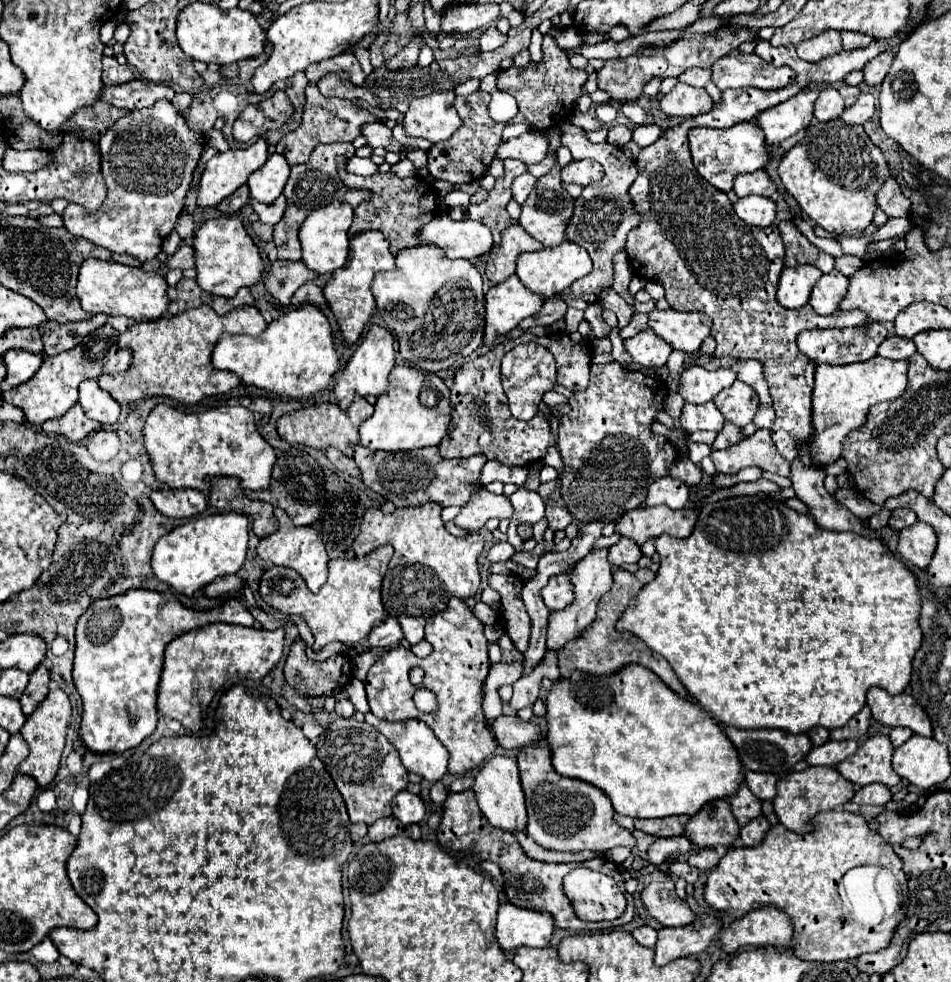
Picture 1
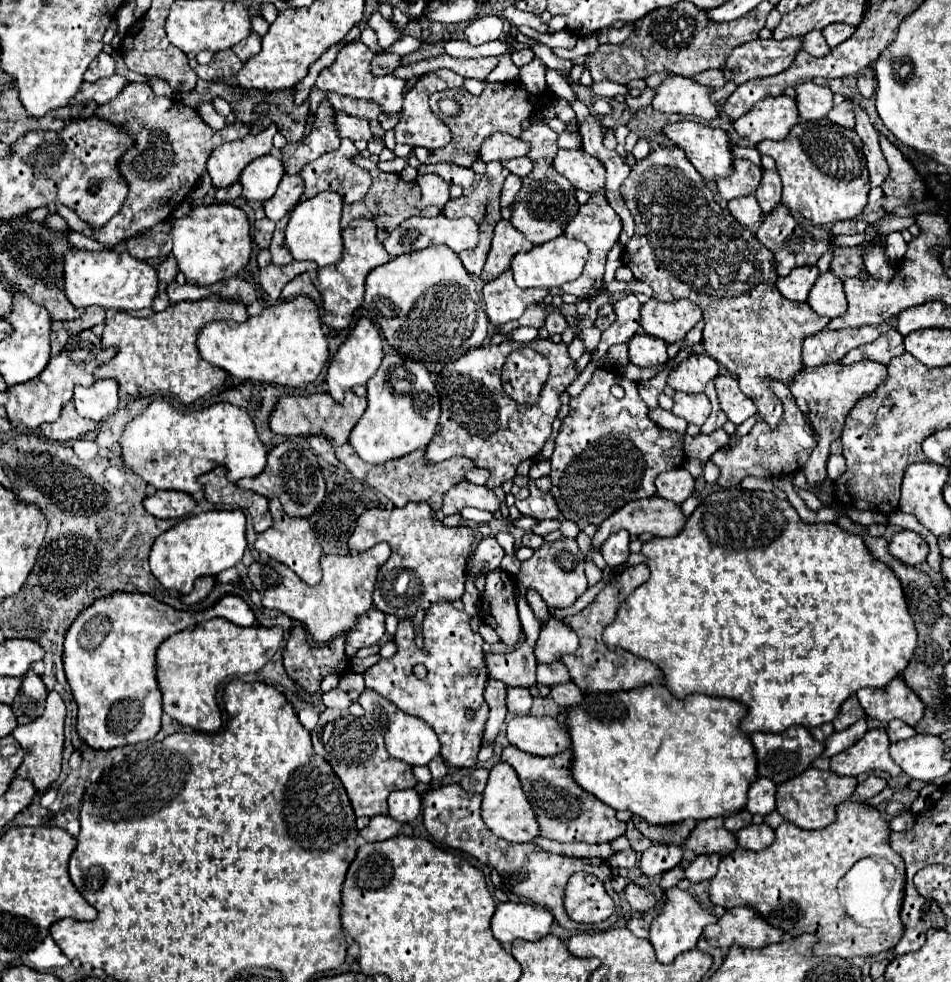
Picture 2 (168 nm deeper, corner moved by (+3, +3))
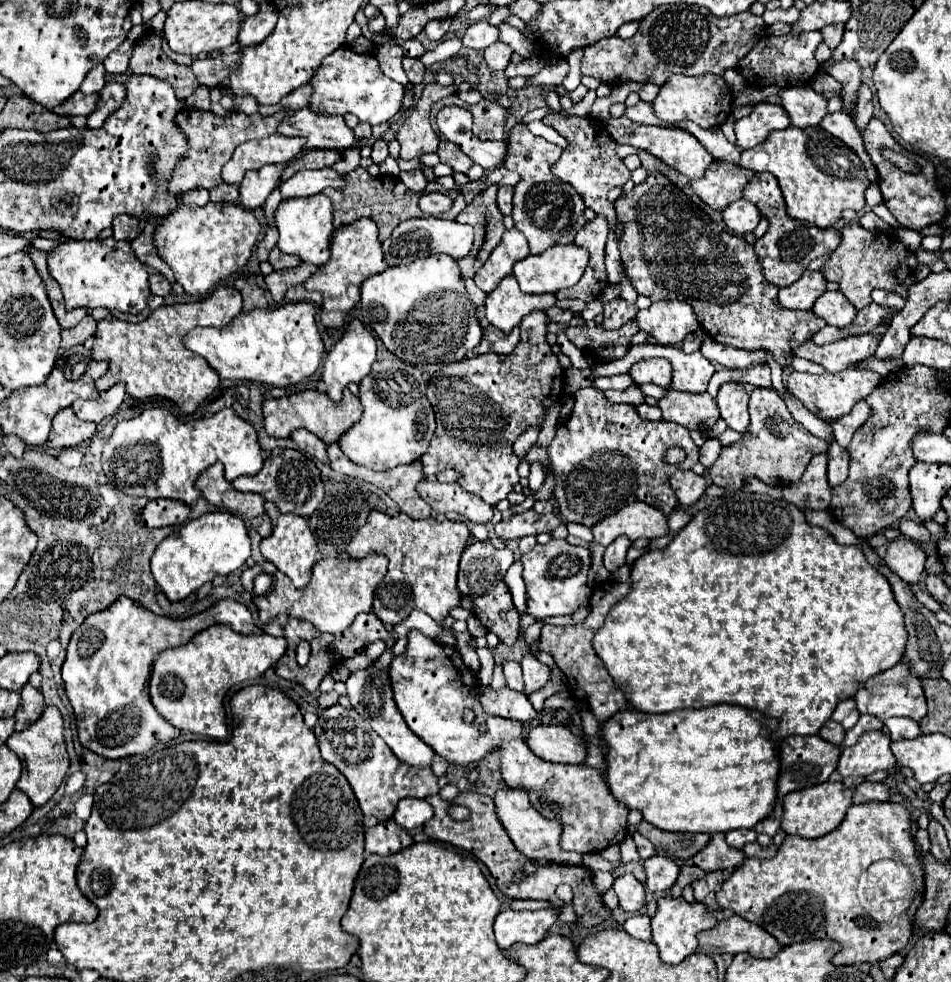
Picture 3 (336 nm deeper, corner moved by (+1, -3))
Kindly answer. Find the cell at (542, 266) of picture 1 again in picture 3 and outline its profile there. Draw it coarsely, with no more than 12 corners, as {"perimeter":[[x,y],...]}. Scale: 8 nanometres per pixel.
{"perimeter":[[551,246],[515,264],[525,294],[555,294],[579,282],[583,248]]}

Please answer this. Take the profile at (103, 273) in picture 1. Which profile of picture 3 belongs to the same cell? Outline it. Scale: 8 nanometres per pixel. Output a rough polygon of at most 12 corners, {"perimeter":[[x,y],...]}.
{"perimeter":[[65,240],[65,306],[139,314],[149,274],[129,242]]}

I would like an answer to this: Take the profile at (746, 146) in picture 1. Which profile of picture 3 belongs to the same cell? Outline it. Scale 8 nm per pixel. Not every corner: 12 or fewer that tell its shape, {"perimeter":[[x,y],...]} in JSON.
{"perimeter":[[607,118],[617,144],[647,150],[691,180],[715,160],[681,128]]}

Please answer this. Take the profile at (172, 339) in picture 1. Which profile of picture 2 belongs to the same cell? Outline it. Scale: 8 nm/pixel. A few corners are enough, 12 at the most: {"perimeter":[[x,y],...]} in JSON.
{"perimeter":[[211,294],[147,318],[111,312],[113,360],[95,378],[127,394],[173,392],[191,404],[225,370],[197,352],[203,324],[247,320]]}

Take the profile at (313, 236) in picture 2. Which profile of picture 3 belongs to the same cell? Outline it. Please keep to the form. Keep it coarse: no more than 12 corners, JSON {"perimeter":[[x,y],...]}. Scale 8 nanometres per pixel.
{"perimeter":[[325,194],[283,200],[277,246],[309,264],[329,260],[335,232]]}

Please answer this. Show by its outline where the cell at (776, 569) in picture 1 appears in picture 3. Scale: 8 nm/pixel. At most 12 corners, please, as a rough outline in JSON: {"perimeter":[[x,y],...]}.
{"perimeter":[[715,498],[593,648],[641,712],[817,734],[907,644],[805,514]]}

